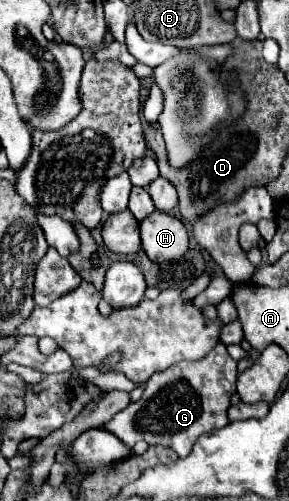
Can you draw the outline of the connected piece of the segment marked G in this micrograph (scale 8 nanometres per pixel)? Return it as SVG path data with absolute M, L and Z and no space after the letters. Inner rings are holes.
M219 342L205 358L199 362L179 362L165 372L153 374L145 386L143 396L137 402L117 412L109 422L103 424L103 430L115 434L127 448L133 448L139 440L149 446L167 446L173 448L179 458L187 456L195 440L211 430L219 430L229 424L227 408L229 400L235 394L237 380L237 362L227 354L225 346ZM215 356L225 356L225 364L219 366Z

